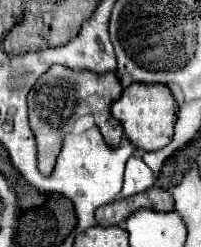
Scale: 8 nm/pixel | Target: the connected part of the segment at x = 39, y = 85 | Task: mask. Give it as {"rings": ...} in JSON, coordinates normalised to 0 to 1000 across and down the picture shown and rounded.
{"rings":[[[313,263],[244,271],[234,296],[214,296],[164,360],[144,368],[134,417],[144,417],[144,498],[174,538],[184,571],[184,660],[194,692],[214,709],[244,709],[264,692],[274,644],[303,603],[303,555],[353,522],[363,482],[403,474],[423,457],[453,457],[473,474],[473,506],[502,522],[512,563],[562,595],[612,555],[612,506],[552,466],[552,417],[592,401],[612,352],[572,296],[453,296],[453,287],[363,287]]]}

